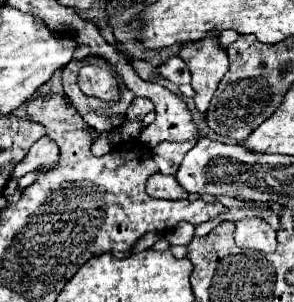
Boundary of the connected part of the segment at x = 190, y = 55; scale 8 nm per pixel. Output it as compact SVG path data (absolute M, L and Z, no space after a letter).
M208 36L208 40L196 40L180 48L180 58L188 64L192 74L192 88L196 92L196 108L208 110L210 98L228 70L226 50L220 46L220 36Z

